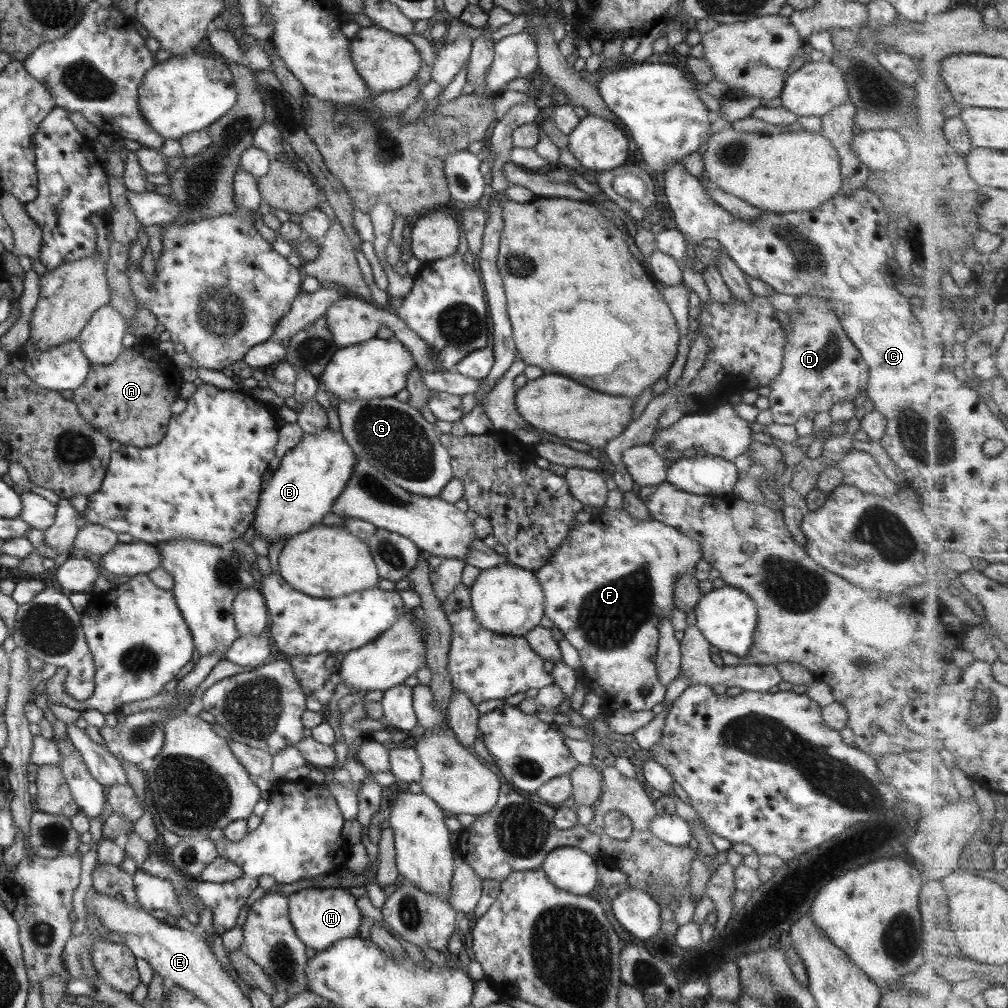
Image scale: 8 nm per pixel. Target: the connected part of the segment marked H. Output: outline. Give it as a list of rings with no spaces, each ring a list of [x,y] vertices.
[[[341,887],[301,889],[288,895],[288,917],[297,938],[305,947],[312,948],[318,953],[339,939],[358,935],[357,928],[362,916],[355,905],[355,899]]]

